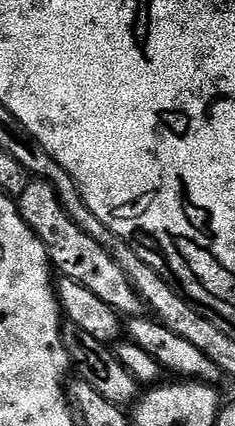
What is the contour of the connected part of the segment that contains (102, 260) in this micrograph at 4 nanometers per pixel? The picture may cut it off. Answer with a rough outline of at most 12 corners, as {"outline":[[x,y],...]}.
{"outline":[[51,183],[16,198],[52,268],[126,318],[142,299]]}

